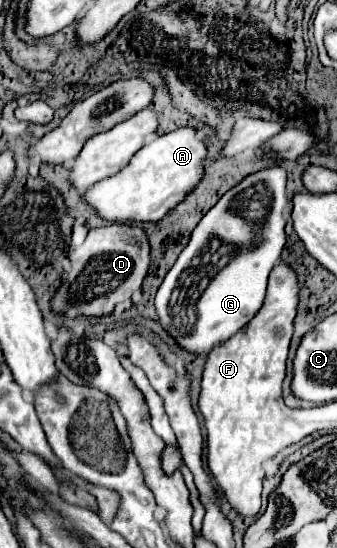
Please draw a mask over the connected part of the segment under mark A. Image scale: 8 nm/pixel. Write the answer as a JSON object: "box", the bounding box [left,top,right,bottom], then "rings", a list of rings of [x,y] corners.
{"box":[84,127,206,221],"rings":[[[180,127],[146,143],[120,173],[92,185],[84,193],[84,199],[102,215],[102,219],[108,221],[158,221],[164,219],[166,213],[170,213],[178,203],[186,199],[186,195],[190,195],[200,185],[200,181],[204,179],[206,161],[206,137],[198,137],[196,129],[192,127]]]}

